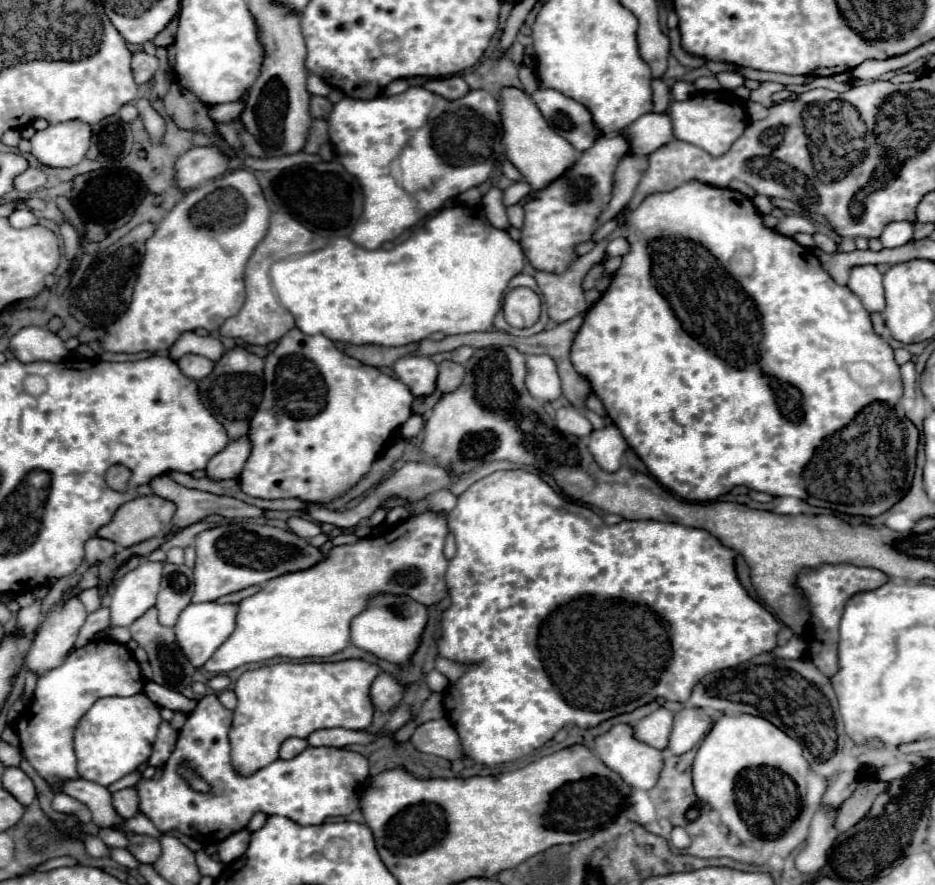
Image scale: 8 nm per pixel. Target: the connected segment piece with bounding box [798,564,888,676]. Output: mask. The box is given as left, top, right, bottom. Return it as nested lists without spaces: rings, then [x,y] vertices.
[[[826,564],[818,570],[804,570],[802,576],[798,578],[798,586],[804,590],[804,594],[810,598],[812,604],[812,638],[808,644],[810,660],[826,674],[832,676],[838,666],[836,666],[836,646],[838,646],[838,624],[842,616],[842,608],[846,600],[864,590],[874,590],[886,582],[886,574],[874,568],[858,568],[850,564]]]

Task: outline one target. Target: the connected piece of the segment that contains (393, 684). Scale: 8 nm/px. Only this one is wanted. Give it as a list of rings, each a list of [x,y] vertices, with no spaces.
[[[378,674],[370,688],[372,706],[378,712],[390,712],[402,698],[402,686],[390,674]]]

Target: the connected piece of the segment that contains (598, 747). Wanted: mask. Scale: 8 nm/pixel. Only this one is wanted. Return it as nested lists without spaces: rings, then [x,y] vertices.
[[[616,724],[606,734],[600,734],[594,740],[594,754],[598,758],[602,754],[602,762],[610,770],[618,772],[634,790],[650,790],[658,782],[658,776],[660,776],[660,772],[664,768],[664,754],[662,754],[662,750],[650,748],[646,742],[638,740],[634,736],[634,730],[632,730],[630,724]]]

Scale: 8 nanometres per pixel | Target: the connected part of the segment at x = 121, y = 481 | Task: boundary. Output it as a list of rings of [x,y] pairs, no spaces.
[[[114,464],[106,472],[106,484],[116,490],[116,492],[126,492],[128,490],[128,480],[130,480],[130,470],[122,464]]]

